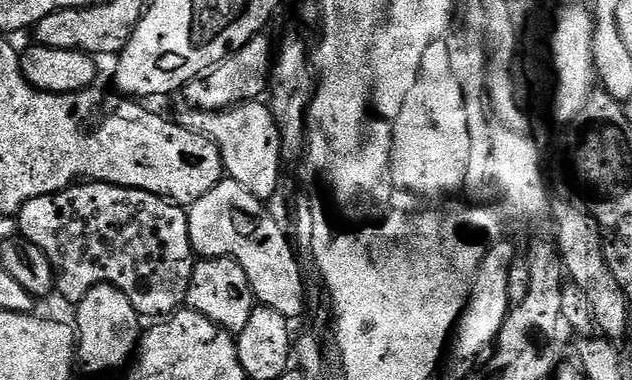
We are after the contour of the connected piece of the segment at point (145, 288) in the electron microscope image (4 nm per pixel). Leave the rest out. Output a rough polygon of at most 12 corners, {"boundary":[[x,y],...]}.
{"boundary":[[86,181],[25,201],[16,229],[57,296],[97,285],[139,318],[183,308],[187,210]]}

